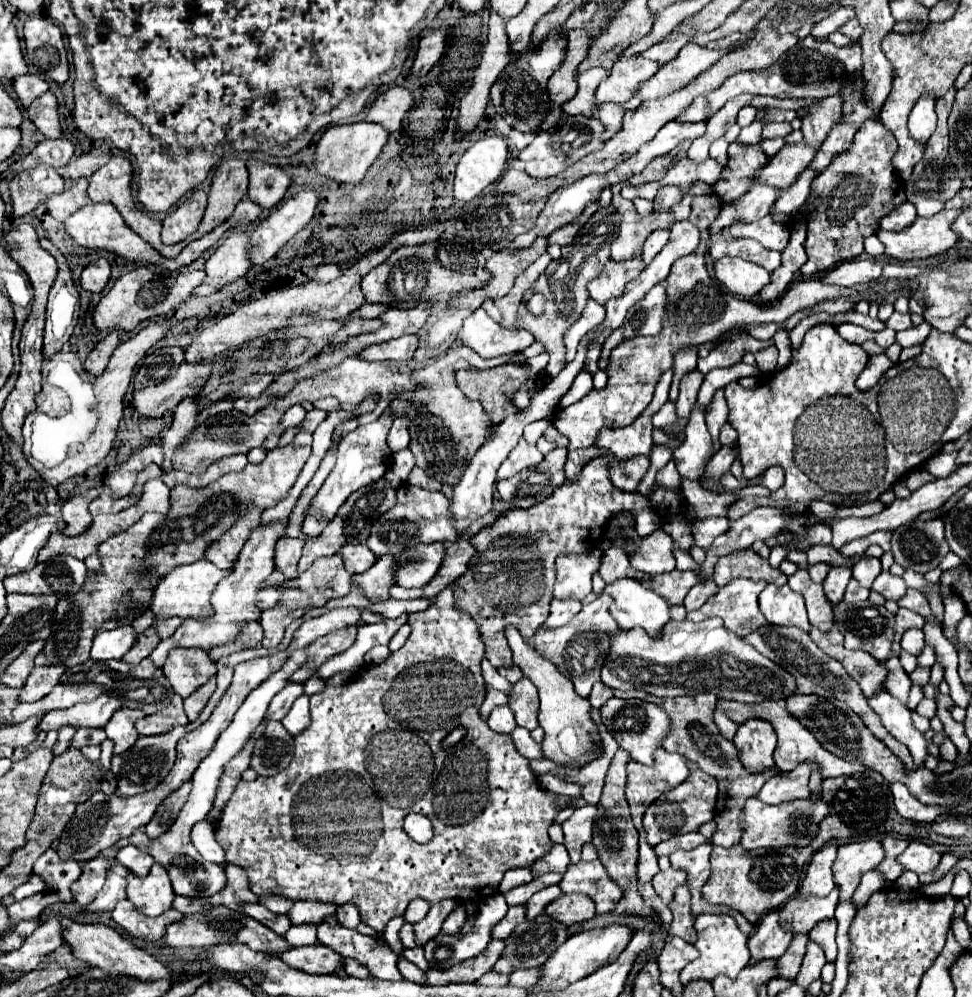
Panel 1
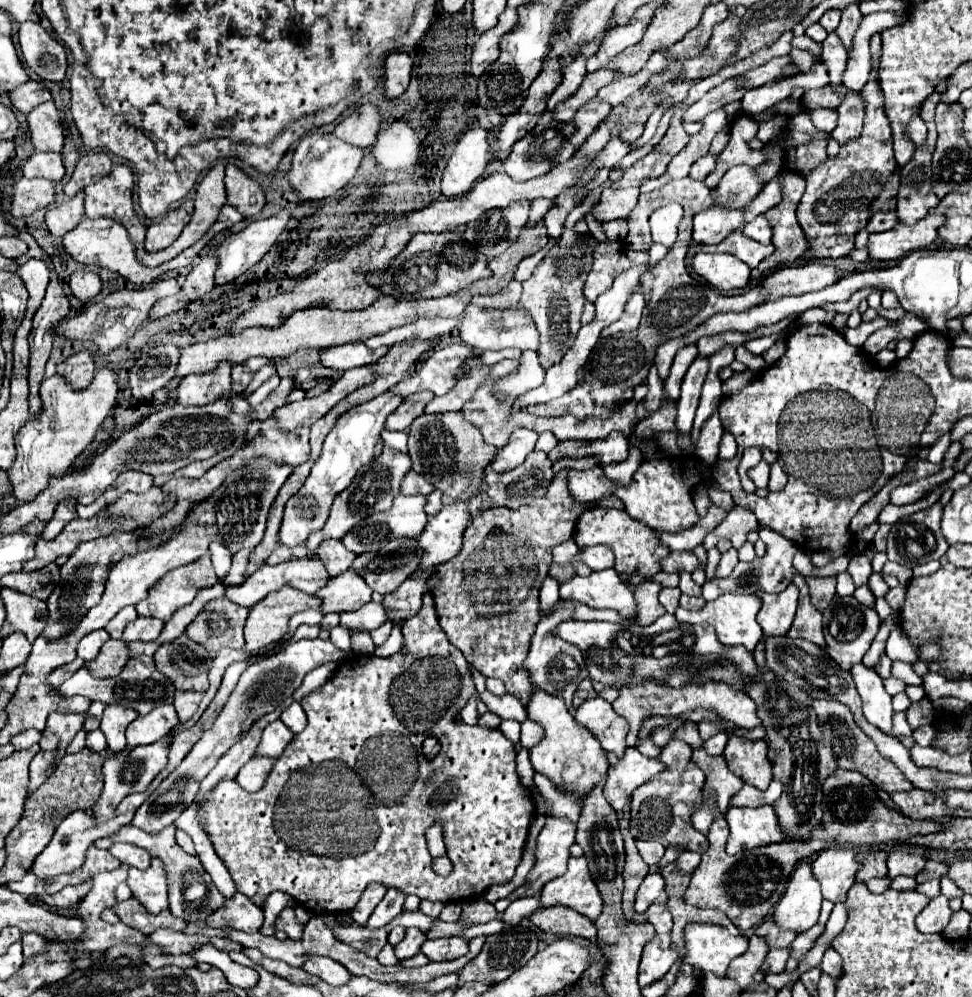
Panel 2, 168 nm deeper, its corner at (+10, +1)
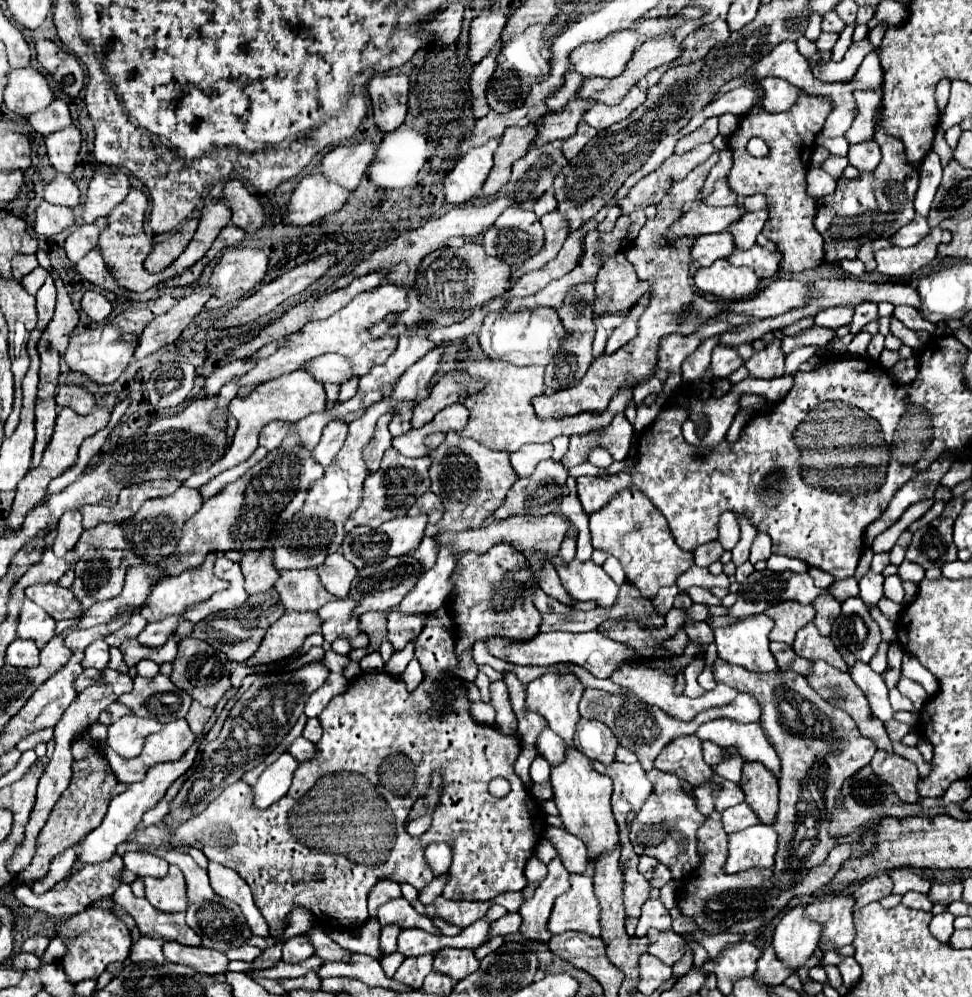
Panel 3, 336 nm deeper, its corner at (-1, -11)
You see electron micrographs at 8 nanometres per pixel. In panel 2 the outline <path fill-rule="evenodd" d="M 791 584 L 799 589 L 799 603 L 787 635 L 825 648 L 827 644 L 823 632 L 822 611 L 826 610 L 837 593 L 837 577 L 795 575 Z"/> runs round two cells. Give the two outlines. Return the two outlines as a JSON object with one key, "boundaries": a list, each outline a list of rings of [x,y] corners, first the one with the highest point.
{"boundaries":[[[[795,575],[793,582],[799,589],[797,611],[787,635],[790,638],[802,638],[825,648],[827,646],[823,632],[822,613],[811,604],[809,588],[805,577]]],[[[805,577],[806,585],[809,588],[811,604],[816,610],[826,610],[834,595],[837,593],[837,577]]]]}

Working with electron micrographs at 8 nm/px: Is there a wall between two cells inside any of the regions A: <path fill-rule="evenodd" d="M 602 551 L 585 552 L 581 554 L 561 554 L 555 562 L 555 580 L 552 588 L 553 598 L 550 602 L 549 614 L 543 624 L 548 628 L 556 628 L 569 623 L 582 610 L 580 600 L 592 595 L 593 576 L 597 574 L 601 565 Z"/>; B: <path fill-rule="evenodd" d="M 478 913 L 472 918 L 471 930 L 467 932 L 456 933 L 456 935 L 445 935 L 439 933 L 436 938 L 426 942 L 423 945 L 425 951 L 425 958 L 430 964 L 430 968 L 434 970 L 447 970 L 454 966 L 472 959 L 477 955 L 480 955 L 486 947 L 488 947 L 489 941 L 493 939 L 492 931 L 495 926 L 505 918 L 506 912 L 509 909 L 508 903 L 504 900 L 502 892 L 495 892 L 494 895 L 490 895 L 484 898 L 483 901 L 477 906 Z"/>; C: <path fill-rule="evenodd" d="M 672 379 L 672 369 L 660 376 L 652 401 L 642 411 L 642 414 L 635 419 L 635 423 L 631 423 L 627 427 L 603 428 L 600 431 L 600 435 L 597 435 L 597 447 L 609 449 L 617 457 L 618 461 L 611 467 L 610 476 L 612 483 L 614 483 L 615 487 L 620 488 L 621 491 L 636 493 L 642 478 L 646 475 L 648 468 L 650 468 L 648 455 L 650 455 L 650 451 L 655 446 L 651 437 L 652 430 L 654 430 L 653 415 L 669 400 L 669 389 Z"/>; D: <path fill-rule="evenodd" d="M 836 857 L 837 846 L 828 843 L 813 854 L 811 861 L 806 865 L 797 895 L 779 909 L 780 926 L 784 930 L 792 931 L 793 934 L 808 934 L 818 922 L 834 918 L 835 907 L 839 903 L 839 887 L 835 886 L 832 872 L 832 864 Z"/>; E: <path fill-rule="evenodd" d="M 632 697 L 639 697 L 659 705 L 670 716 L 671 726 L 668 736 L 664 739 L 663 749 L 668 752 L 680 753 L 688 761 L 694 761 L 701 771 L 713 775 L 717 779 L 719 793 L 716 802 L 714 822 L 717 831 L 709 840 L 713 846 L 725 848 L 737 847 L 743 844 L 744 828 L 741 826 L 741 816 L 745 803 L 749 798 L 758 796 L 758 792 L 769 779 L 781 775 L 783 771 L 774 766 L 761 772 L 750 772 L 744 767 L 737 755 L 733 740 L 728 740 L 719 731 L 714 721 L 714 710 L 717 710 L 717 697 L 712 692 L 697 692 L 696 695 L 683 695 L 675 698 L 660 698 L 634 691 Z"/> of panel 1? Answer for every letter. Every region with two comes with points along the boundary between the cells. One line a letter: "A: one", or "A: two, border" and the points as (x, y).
A: two, border (552, 598), (563, 599), (570, 597), (579, 600)
B: one
C: two, border (647, 457), (645, 455), (636, 455), (626, 460), (620, 459), (618, 461)
D: two, border (834, 885), (833, 889), (823, 896), (811, 893), (797, 895)
E: one

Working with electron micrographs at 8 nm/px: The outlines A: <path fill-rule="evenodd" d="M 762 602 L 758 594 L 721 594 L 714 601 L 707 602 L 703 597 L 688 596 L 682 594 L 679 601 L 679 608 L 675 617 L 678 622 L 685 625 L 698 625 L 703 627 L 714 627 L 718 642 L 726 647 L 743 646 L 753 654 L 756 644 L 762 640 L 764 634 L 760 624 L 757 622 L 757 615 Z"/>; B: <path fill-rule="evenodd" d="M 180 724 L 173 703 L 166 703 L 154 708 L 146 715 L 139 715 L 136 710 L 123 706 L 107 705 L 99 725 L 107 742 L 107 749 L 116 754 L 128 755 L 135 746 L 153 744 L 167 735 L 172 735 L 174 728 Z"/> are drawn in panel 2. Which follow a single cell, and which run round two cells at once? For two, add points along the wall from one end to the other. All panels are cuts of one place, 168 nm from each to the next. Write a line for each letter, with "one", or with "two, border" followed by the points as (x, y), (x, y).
A: two, border (707, 603), (696, 610), (679, 607)
B: two, border (138, 714), (125, 728), (126, 745), (119, 753)

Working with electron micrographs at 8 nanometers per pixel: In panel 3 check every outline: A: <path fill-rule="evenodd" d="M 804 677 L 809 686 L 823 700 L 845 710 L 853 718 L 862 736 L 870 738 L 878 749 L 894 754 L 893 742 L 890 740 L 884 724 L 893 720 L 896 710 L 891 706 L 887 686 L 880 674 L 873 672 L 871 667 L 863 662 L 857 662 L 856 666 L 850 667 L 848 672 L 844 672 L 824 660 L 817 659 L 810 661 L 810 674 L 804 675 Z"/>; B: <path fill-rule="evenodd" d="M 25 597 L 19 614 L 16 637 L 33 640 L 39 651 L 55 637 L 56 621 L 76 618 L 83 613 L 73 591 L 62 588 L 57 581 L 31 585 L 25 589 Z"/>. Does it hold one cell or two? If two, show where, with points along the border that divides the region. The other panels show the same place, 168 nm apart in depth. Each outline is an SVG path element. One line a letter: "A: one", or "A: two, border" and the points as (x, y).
A: two, border (848, 670), (850, 678), (866, 698), (872, 715), (883, 724)
B: two, border (26, 597), (34, 601), (55, 621)

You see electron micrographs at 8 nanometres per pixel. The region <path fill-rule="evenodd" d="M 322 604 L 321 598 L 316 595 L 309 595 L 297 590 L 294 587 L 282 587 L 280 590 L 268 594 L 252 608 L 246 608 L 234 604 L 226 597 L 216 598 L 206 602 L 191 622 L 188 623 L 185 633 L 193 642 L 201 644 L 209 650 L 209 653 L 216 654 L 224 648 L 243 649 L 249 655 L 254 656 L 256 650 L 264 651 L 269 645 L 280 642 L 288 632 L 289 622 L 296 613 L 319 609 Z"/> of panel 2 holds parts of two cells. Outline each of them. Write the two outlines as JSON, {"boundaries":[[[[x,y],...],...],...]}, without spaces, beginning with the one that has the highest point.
{"boundaries":[[[[282,587],[280,590],[268,594],[266,598],[260,600],[258,604],[249,608],[249,615],[246,620],[243,635],[245,638],[244,652],[254,656],[256,650],[264,651],[269,645],[280,642],[282,637],[288,632],[289,622],[296,613],[308,611],[309,609],[319,609],[322,604],[321,598],[316,595],[309,595],[297,590],[294,587]]],[[[226,597],[216,598],[204,604],[202,611],[188,623],[185,633],[193,642],[201,644],[213,655],[224,648],[243,649],[245,646],[243,631],[248,615],[248,608],[238,606]]]]}

